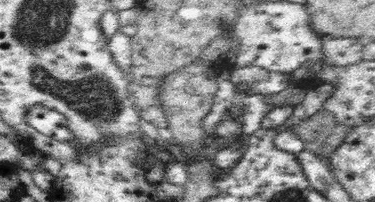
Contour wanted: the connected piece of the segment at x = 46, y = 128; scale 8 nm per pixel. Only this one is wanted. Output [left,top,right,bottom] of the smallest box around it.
[25,105,73,143]

